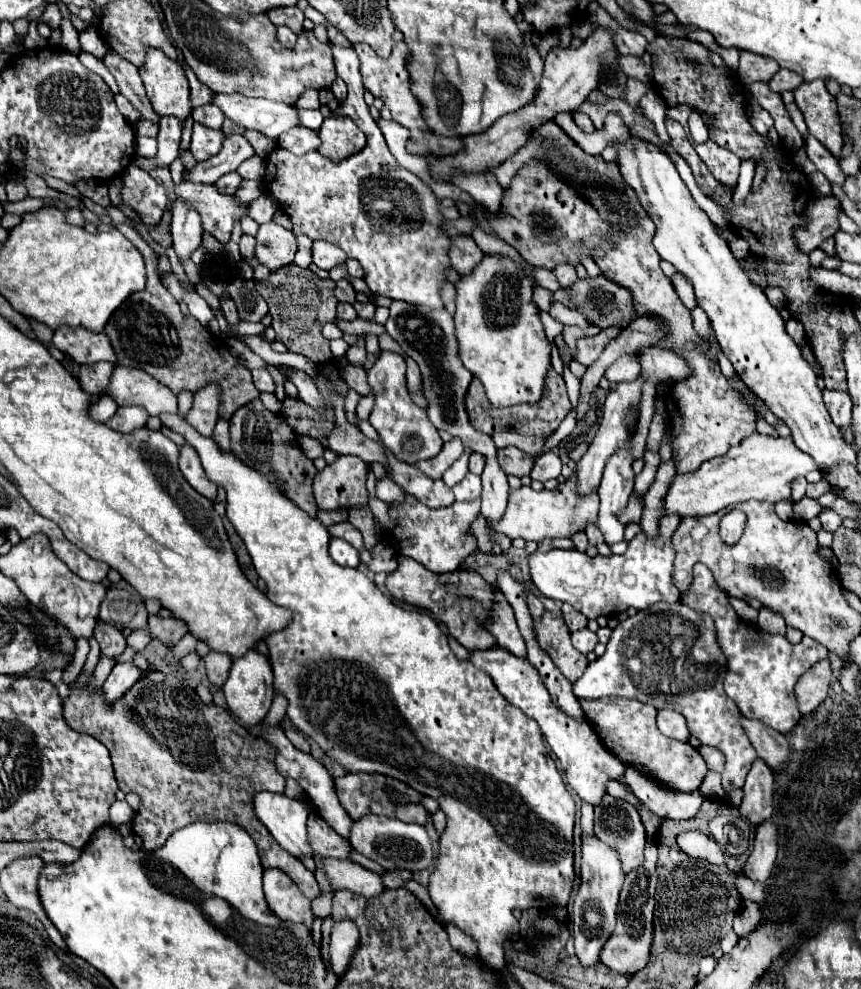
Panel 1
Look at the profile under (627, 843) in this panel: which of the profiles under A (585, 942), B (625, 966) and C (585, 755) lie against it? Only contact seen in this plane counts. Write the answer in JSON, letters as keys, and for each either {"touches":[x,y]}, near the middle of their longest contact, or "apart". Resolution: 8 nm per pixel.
{"A":{"touches":[613,850]},"B":{"touches":[644,846]},"C":{"touches":[601,801]}}

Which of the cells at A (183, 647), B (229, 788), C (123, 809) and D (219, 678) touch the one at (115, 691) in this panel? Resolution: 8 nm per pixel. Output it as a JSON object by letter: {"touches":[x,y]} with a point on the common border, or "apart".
{"A":"apart","B":{"touches":[121,697]},"C":"apart","D":"apart"}

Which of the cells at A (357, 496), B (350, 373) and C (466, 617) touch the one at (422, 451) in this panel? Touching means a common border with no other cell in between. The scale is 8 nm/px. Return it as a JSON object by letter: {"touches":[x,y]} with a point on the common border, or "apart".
{"A":"apart","B":{"touches":[367,382]},"C":"apart"}

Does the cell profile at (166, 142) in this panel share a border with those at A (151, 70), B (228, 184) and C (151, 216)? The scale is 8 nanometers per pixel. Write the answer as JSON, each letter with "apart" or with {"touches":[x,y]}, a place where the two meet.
{"A":{"touches":[172,116]},"B":"apart","C":{"touches":[140,167]}}

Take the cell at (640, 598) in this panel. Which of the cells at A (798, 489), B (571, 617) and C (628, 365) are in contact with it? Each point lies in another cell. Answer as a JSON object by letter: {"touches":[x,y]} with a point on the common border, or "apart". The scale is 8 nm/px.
{"A":"apart","B":{"touches":[576,609]},"C":"apart"}

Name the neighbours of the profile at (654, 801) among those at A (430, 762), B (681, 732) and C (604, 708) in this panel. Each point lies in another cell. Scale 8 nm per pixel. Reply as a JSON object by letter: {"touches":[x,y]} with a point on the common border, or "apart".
{"A":"apart","B":"apart","C":{"touches":[643,773]}}

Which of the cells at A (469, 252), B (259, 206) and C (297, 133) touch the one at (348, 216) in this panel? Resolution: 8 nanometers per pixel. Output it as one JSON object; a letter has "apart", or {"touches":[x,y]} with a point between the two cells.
{"A":{"touches":[448,253]},"B":{"touches":[272,197]},"C":{"touches":[293,152]}}

